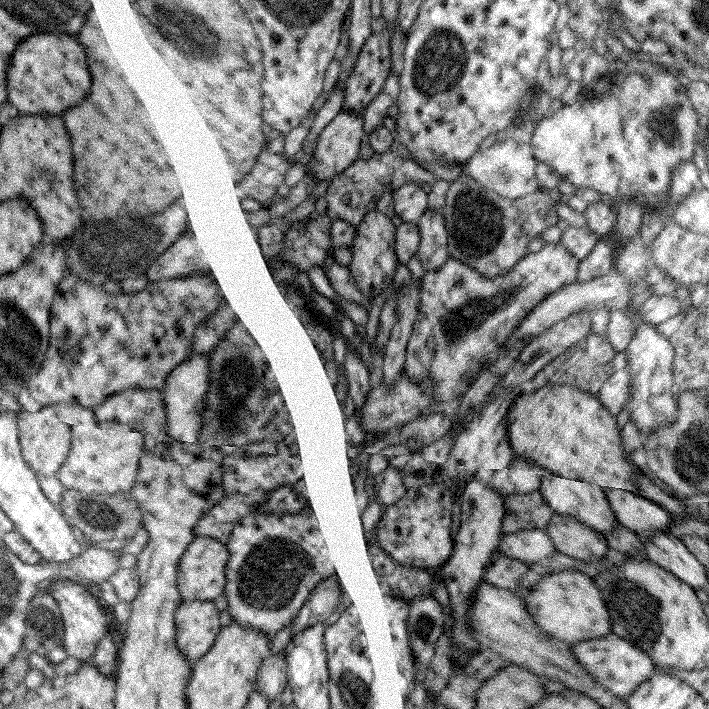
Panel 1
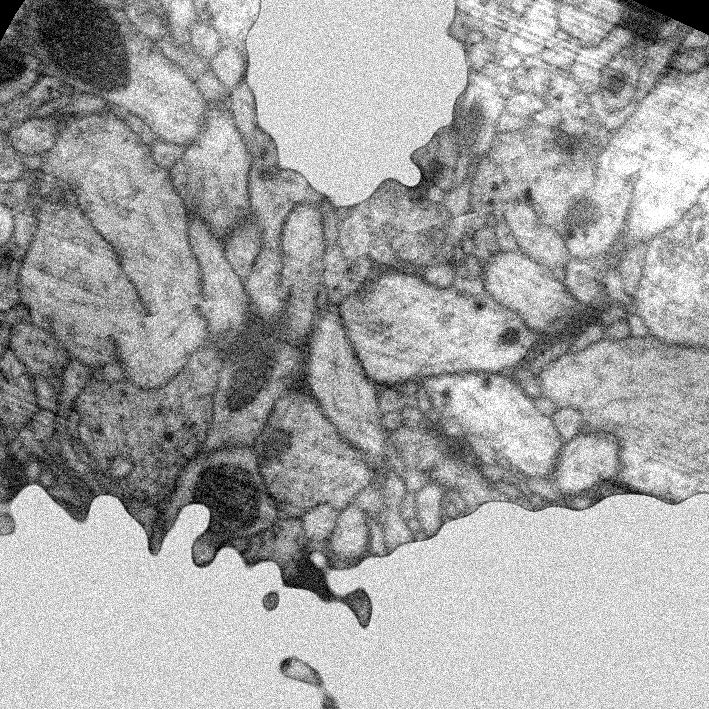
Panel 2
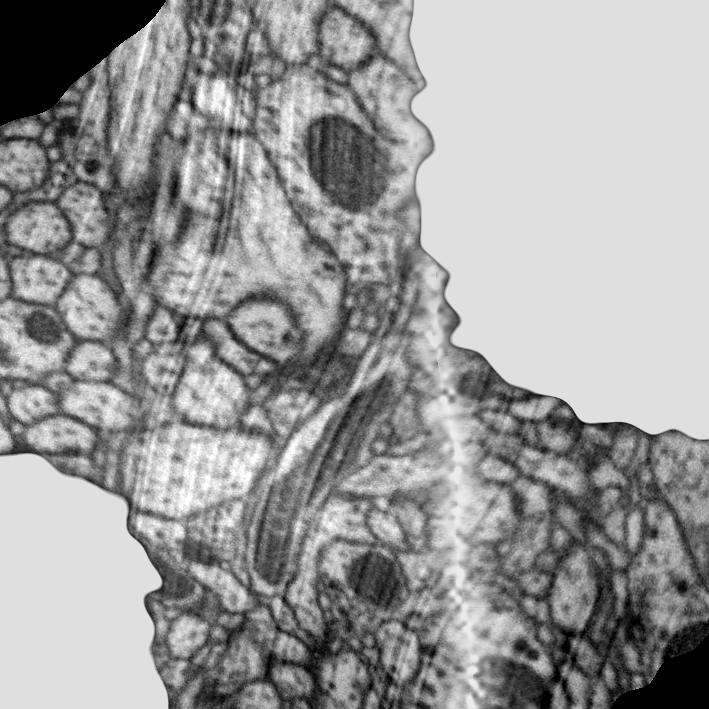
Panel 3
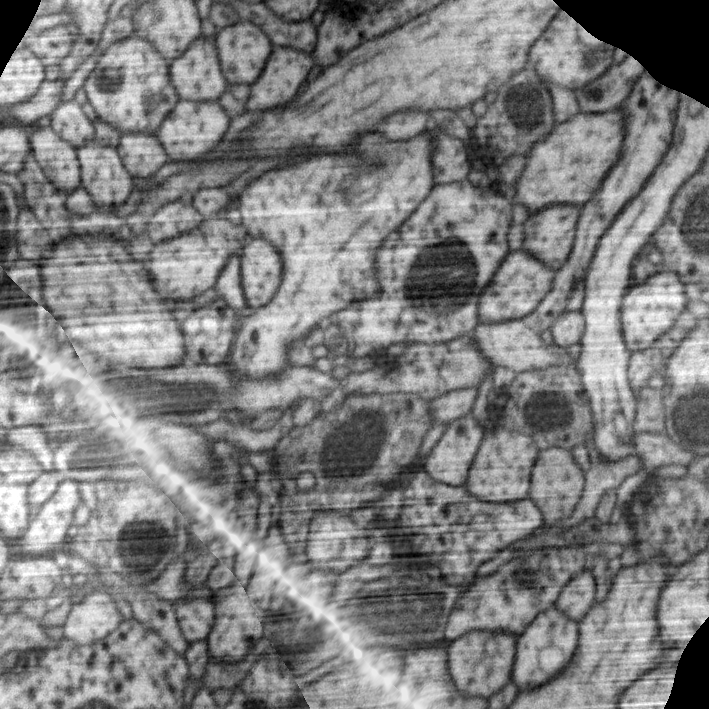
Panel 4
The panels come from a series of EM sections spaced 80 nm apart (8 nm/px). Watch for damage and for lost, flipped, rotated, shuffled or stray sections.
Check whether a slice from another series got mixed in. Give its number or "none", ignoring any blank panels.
2

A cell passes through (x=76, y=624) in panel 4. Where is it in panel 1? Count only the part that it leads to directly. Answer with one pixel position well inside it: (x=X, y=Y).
(x=508, y=167)

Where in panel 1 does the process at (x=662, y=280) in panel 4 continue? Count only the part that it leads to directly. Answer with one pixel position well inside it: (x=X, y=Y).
(x=86, y=623)

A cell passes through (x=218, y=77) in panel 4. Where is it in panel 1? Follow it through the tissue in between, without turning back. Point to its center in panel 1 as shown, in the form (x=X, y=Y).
(x=618, y=664)

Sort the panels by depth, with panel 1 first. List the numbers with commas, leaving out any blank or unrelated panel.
1, 3, 4

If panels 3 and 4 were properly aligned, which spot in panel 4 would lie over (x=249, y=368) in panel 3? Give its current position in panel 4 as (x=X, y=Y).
(x=220, y=283)

